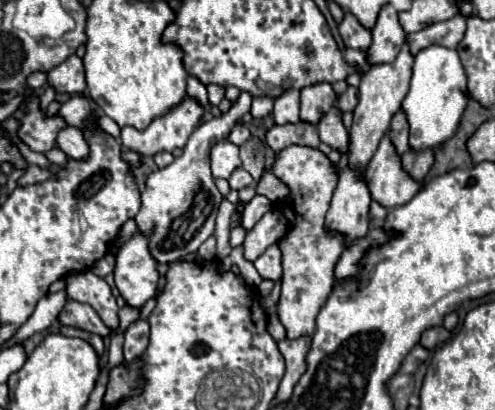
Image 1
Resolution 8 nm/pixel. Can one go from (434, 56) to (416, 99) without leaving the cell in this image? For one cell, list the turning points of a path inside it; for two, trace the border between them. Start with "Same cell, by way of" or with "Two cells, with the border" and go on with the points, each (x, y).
Same cell, by way of (426, 78)

